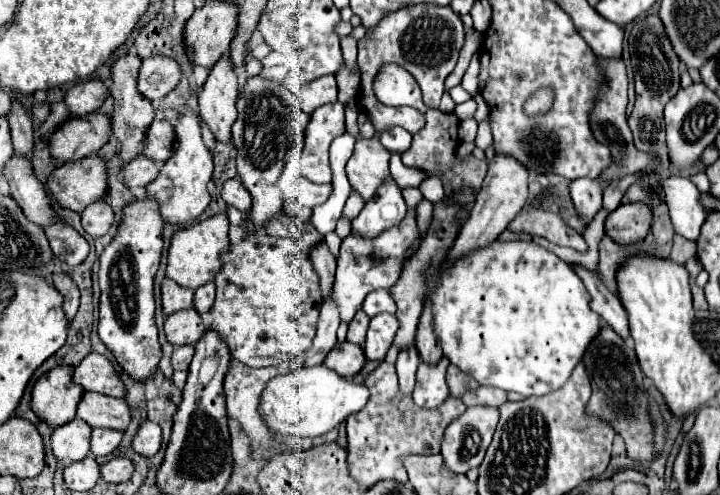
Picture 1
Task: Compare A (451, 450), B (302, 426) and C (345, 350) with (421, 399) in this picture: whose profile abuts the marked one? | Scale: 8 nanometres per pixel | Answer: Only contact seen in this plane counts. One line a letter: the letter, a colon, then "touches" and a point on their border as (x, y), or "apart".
A: apart
B: apart
C: apart

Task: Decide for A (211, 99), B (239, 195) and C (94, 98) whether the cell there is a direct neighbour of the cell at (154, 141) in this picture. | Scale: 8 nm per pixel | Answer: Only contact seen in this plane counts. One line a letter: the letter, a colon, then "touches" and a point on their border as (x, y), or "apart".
A: apart
B: apart
C: apart

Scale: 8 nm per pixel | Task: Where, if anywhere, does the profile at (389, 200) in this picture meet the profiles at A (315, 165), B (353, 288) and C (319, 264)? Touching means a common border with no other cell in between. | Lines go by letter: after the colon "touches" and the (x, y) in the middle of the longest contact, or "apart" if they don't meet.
A: apart
B: touches (381, 232)
C: apart

